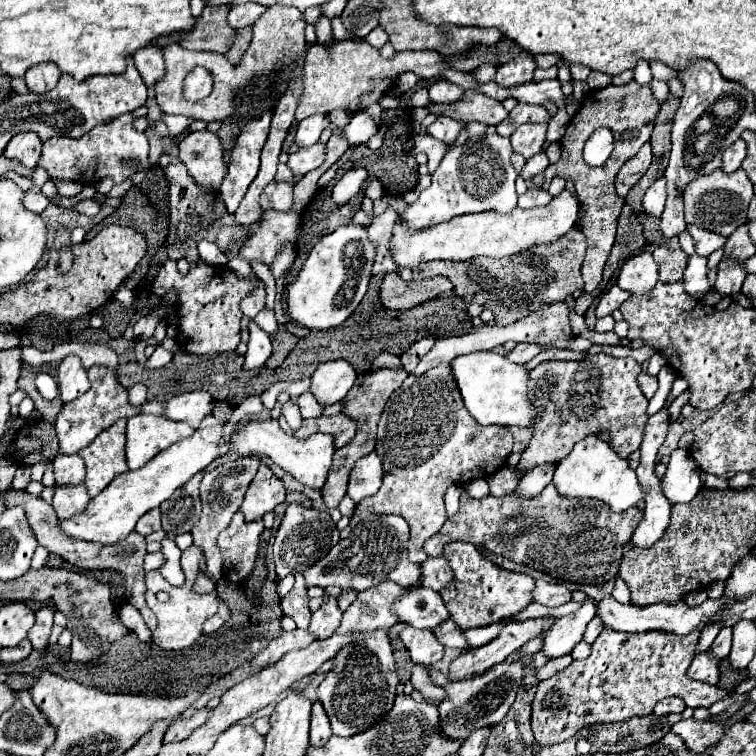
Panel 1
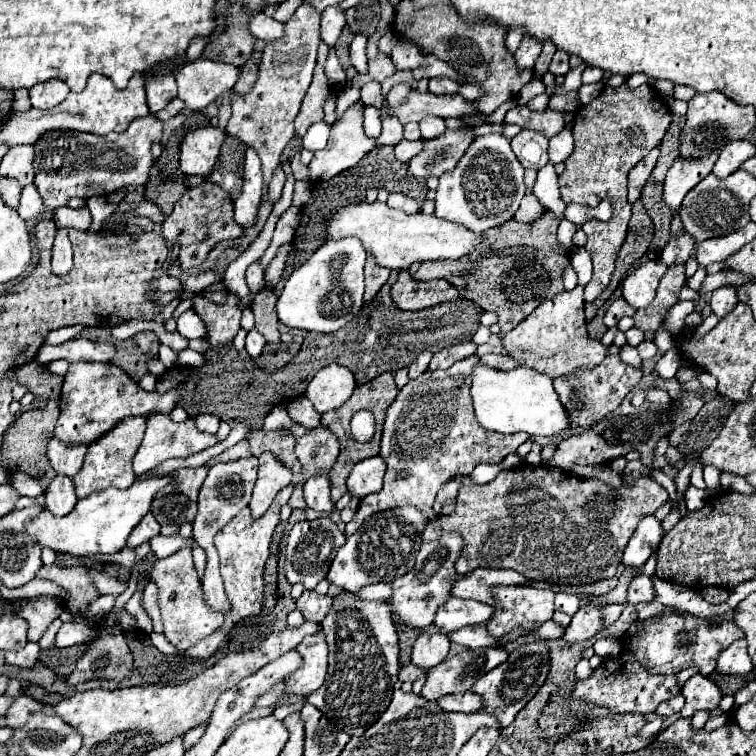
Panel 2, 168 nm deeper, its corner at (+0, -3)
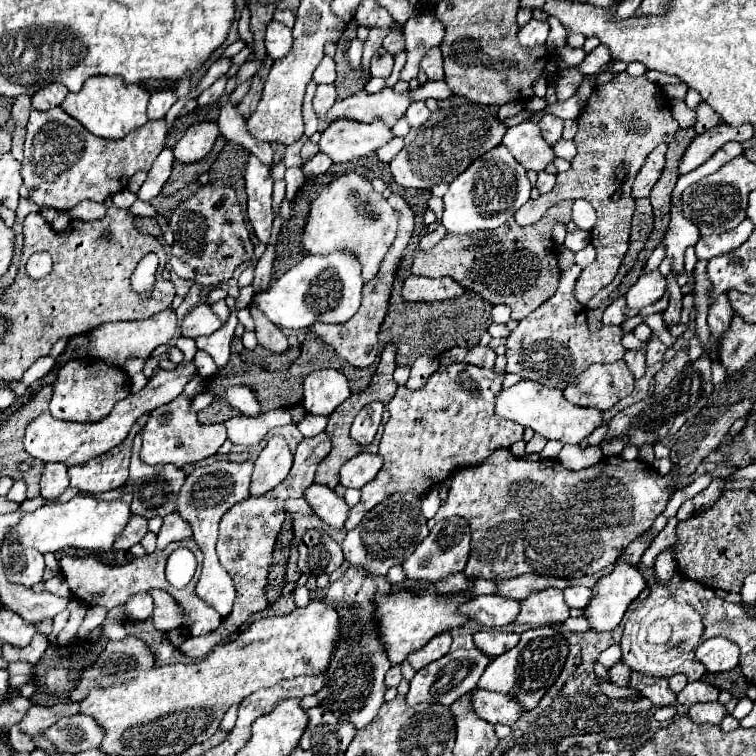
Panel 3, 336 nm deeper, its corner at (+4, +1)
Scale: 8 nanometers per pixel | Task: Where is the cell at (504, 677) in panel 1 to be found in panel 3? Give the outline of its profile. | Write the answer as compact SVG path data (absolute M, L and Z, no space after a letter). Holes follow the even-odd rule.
M541 626L541 628L531 628L521 634L521 640L515 648L507 650L505 654L493 658L483 672L479 680L479 688L491 690L491 692L503 692L503 694L513 694L517 692L517 700L527 708L533 710L543 694L555 684L563 670L563 662L567 660L569 646L567 638L557 632L551 626Z

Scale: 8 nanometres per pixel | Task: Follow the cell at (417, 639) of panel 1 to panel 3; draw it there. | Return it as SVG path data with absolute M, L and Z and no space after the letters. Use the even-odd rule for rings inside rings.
M443 632L437 638L433 638L431 642L427 642L419 652L413 652L407 660L415 670L421 670L423 666L445 656L449 652L449 646L451 646L451 636L447 632Z

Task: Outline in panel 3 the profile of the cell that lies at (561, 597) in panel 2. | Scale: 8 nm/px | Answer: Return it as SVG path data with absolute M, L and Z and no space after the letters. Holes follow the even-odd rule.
M571 586L565 590L565 602L569 608L585 608L587 602L591 602L591 588L585 586Z

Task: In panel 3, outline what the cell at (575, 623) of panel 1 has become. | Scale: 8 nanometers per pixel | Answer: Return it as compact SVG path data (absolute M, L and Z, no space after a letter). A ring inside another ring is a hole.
M625 562L615 564L615 570L593 586L593 600L583 610L591 622L591 628L597 632L617 628L625 610L645 586L647 582L635 566Z

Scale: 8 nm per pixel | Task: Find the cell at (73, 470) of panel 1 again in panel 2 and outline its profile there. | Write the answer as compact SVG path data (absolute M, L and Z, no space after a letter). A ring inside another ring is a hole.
M51 438L47 444L47 456L53 470L69 478L73 478L81 470L85 452L87 452L87 446L65 446L57 438Z

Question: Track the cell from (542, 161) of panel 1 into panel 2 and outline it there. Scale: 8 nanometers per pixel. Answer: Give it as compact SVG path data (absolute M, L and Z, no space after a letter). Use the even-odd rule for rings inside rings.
M547 162L539 172L537 172L537 182L533 186L533 194L537 196L537 200L547 208L553 210L553 214L557 218L563 216L565 210L565 202L559 196L559 184L557 184L557 174L551 162Z

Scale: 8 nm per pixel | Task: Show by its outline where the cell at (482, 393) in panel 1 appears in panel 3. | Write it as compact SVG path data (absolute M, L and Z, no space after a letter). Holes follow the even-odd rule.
M521 380L513 388L503 388L497 396L495 414L507 420L513 420L521 426L531 426L537 434L545 436L547 440L561 440L563 444L579 444L581 440L589 438L591 432L601 426L603 412L595 408L583 408L569 404L563 398L563 392L557 388L547 388L539 382Z

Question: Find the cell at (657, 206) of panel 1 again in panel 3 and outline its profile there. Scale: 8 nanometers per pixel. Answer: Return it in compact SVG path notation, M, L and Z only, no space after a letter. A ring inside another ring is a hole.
M723 124L723 126L719 126L719 130L709 130L707 134L699 134L691 142L691 146L687 148L687 152L685 152L683 160L681 160L679 172L687 174L687 172L695 170L697 166L705 164L723 144L727 144L731 140L745 142L753 134L755 134L755 130L753 130L751 124L743 124L743 126L737 126L737 128L731 128L729 124Z

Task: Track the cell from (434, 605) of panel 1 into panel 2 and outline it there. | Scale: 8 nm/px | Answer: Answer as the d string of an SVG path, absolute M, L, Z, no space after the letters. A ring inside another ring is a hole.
M449 598L447 602L443 602L443 606L439 606L435 614L435 626L441 632L453 632L467 624L485 624L491 614L493 608L483 602Z

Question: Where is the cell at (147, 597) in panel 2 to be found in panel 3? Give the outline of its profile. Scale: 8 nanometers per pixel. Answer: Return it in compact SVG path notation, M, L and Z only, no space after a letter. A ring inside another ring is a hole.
M151 590L151 596L155 600L153 610L153 624L159 630L175 630L183 626L183 608L163 590Z

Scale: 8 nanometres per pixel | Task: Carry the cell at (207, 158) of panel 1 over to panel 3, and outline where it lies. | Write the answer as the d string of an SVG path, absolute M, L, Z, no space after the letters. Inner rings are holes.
M215 122L193 124L191 128L187 128L187 132L181 136L177 146L173 148L175 160L183 162L183 164L199 162L201 158L205 158L211 152L211 148L217 140L217 134L219 134L219 128Z

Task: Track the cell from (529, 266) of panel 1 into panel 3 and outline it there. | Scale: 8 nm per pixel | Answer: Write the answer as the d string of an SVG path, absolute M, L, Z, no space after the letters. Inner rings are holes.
M559 202L551 206L547 214L531 224L519 226L509 218L497 230L481 230L469 234L447 234L439 244L427 252L417 252L411 272L415 276L451 276L463 288L477 292L493 304L511 306L513 320L523 320L545 300L549 300L559 286L559 266L557 266L557 246L551 238L551 228L555 224L571 222L573 202Z

